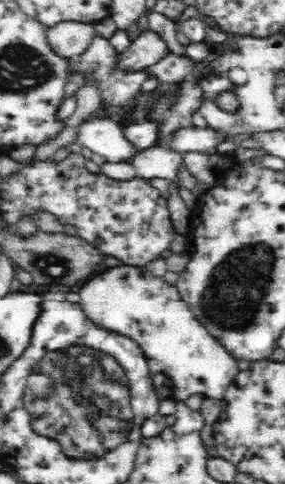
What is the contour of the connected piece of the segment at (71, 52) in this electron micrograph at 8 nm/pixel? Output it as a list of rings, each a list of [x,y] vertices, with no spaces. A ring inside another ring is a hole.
[[[60,22],[54,25],[53,28],[47,28],[47,42],[50,44],[52,50],[56,55],[72,59],[84,53],[86,48],[92,43],[92,40],[98,35],[94,30],[95,22],[82,23],[82,22]]]

